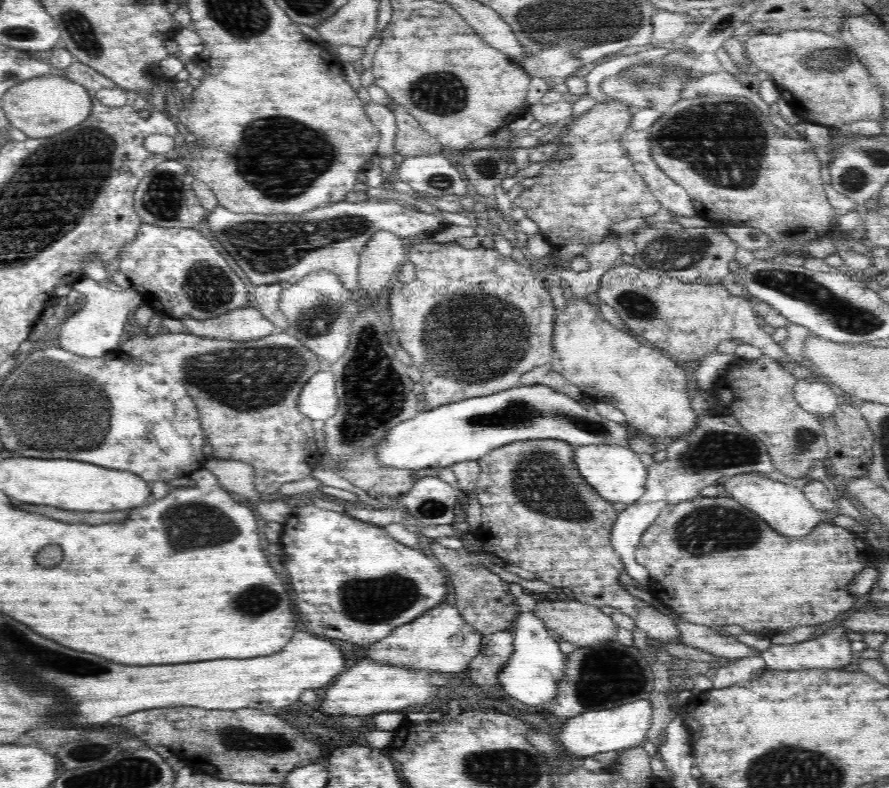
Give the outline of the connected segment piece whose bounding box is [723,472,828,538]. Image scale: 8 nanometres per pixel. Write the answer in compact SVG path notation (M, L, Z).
M740 473L723 480L723 486L728 496L760 515L760 518L764 519L774 531L784 536L790 536L790 538L806 536L817 524L828 521L824 514L812 507L798 486L772 480L762 473Z

